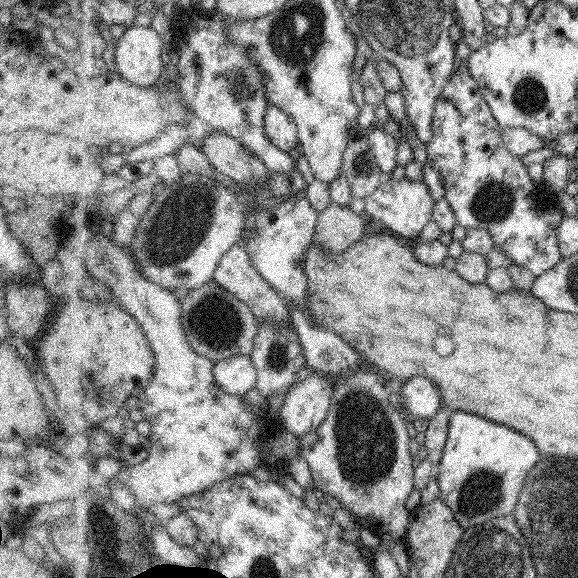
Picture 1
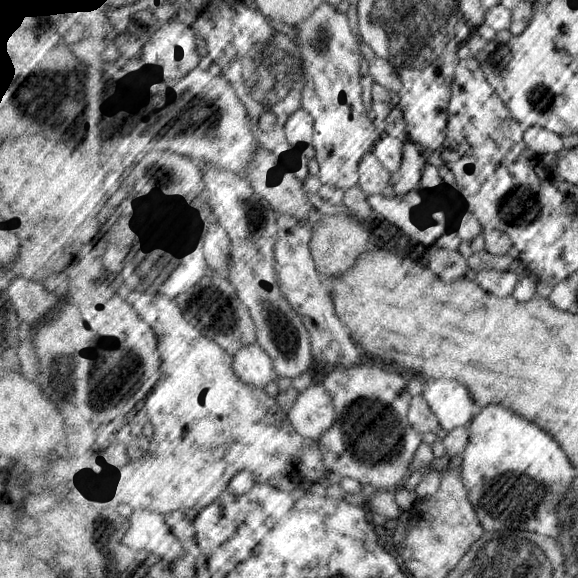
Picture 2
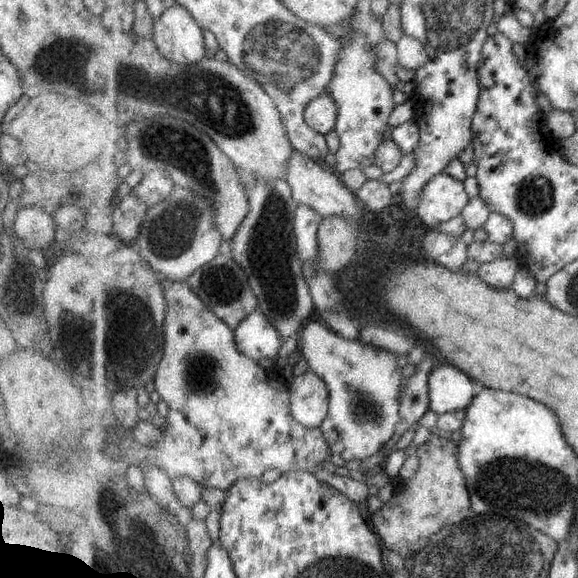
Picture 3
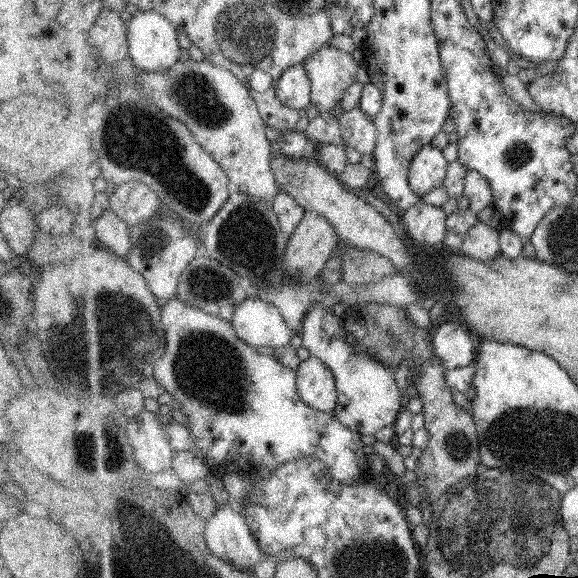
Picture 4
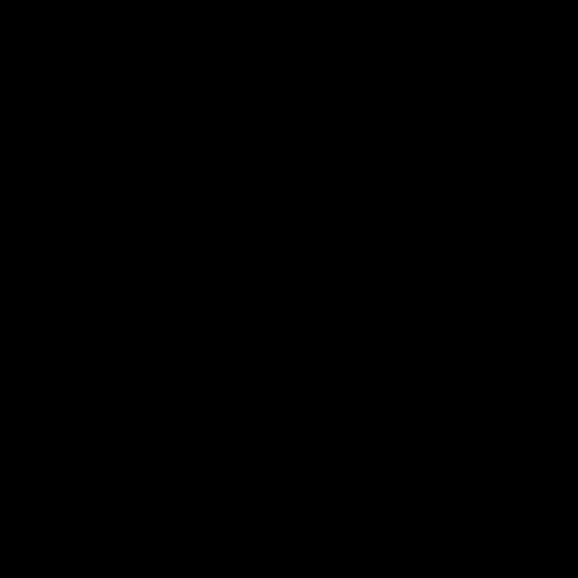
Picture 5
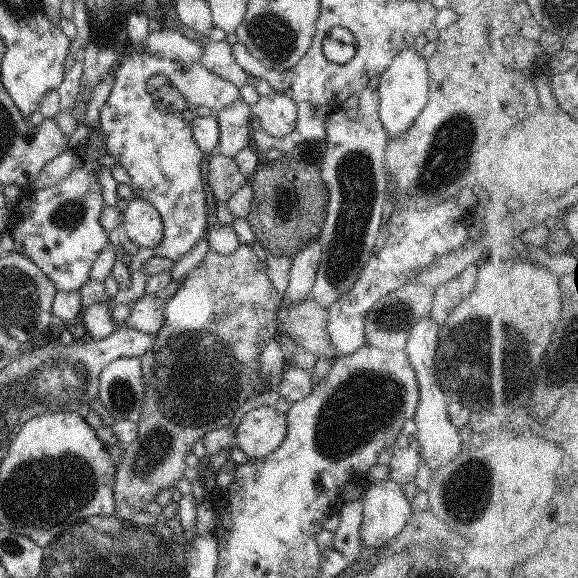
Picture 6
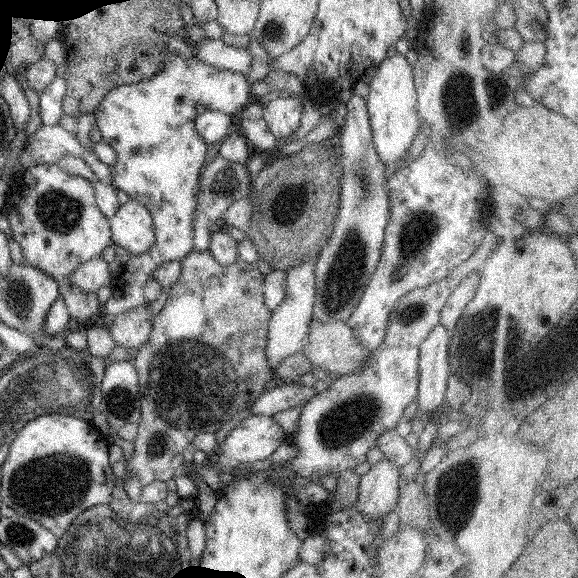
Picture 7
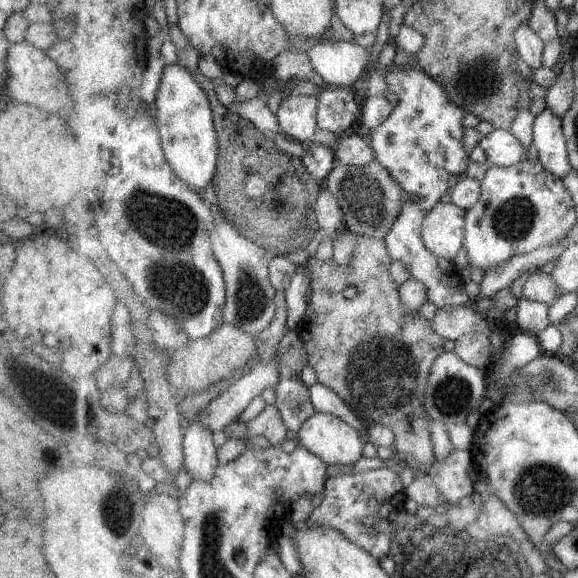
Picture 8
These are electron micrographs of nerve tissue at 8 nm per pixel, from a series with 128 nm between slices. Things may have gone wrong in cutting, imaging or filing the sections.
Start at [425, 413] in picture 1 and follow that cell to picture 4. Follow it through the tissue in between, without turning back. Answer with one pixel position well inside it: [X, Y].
[452, 344]

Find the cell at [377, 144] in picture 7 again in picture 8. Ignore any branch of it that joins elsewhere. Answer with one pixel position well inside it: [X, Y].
[188, 128]

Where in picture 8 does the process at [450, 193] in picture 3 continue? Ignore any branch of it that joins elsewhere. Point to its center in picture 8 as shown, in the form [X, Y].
[444, 231]

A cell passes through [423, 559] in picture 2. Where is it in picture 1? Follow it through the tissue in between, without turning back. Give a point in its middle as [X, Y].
[434, 536]

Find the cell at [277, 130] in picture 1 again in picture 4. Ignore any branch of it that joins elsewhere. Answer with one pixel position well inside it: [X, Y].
[294, 88]

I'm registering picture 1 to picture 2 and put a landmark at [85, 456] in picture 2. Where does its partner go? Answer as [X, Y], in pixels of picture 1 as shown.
[79, 459]

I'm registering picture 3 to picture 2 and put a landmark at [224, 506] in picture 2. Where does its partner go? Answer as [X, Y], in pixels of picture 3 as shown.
[234, 487]

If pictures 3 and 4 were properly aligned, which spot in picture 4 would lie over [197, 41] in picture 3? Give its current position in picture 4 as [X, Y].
[162, 32]

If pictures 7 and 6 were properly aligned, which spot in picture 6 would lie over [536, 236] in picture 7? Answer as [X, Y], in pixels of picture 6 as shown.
[524, 249]

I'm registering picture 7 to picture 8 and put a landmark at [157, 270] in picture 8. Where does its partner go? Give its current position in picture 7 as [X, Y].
[430, 265]

